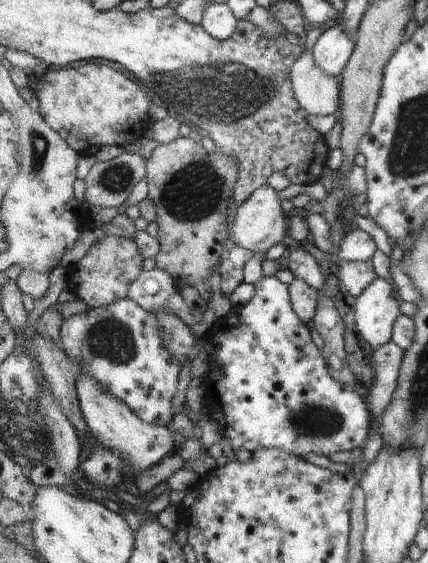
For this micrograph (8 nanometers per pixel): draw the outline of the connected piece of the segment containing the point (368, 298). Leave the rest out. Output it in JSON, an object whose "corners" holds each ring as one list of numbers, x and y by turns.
{"corners":[[375,277,375,281,371,281,359,297,352,300,354,309,354,318,359,333,369,343,373,350,385,346,385,343,392,341,392,327,396,323,396,319,400,317,401,310,397,300,393,296,391,280,383,279,383,277]]}

